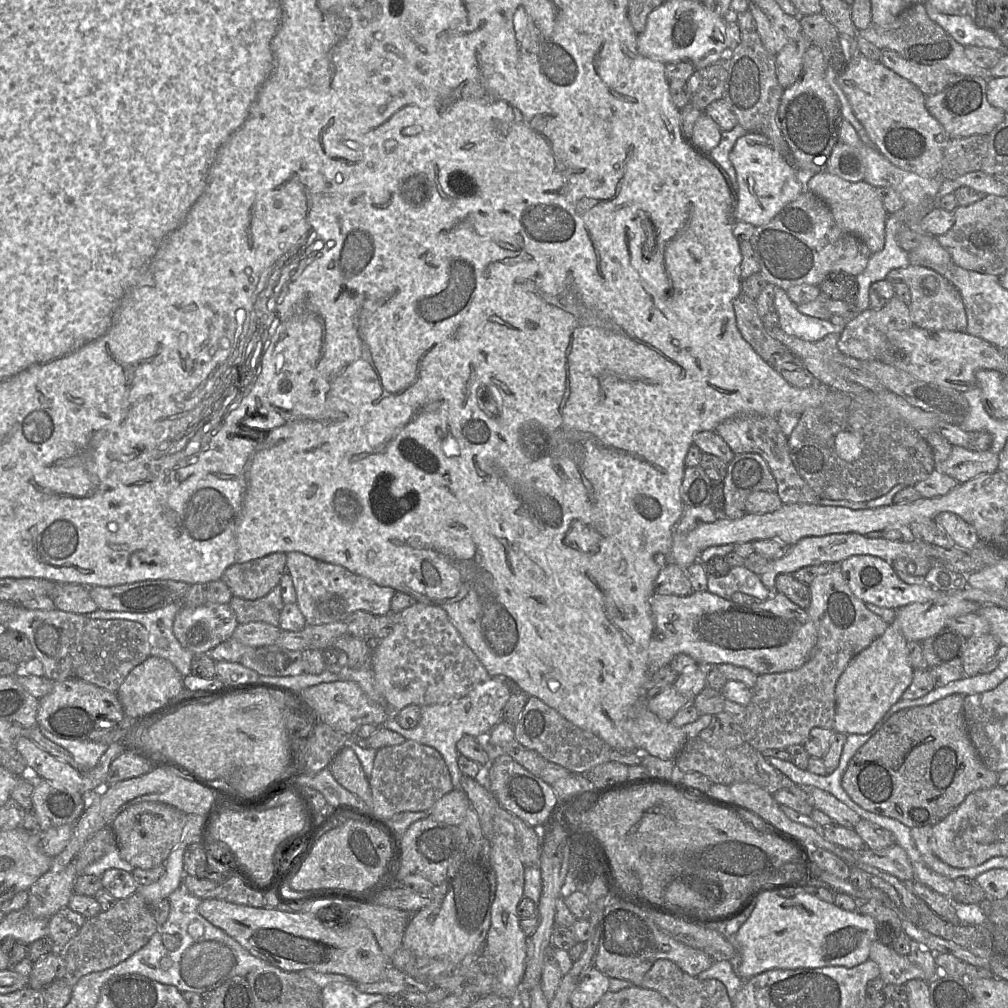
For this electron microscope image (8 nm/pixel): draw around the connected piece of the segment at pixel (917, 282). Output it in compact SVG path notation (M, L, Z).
M909 265L899 271L902 281L910 290L908 307L915 326L927 330L965 331L967 316L963 299L958 289L944 275L919 265Z

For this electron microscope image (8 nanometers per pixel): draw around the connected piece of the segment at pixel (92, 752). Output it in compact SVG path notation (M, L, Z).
M41 729L41 733L51 742L67 750L73 756L76 763L76 769L80 772L88 772L94 768L109 746L109 744L104 742L61 738L45 729Z

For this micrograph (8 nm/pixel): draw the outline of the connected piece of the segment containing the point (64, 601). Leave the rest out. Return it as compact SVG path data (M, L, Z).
M56 584L50 594L55 608L76 614L88 614L98 610L89 594L89 587L79 584Z

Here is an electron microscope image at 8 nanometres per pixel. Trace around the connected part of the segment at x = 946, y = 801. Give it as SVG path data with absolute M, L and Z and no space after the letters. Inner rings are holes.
M952 694L932 704L895 712L849 760L841 779L848 796L869 812L914 828L935 825L955 810L968 794L997 785L998 773L984 765L969 737L963 703L963 695Z

